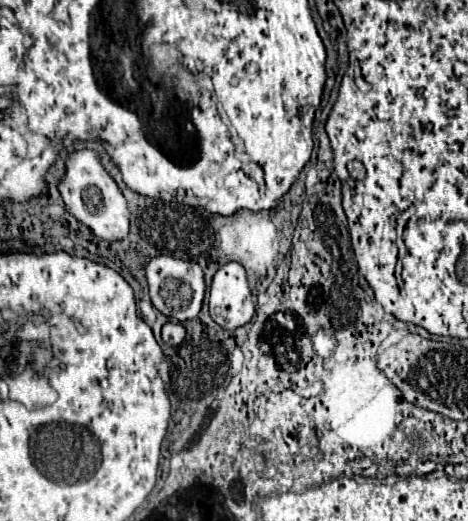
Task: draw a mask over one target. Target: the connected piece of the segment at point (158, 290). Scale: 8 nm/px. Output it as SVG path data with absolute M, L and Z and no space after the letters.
M160 255L160 257L150 259L150 263L146 265L146 279L148 279L148 291L150 291L152 305L162 315L166 315L172 321L188 321L188 319L198 317L204 291L206 291L206 283L204 283L202 269L196 263L180 261L170 255Z

